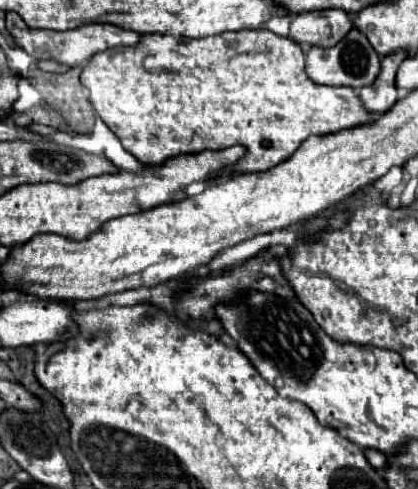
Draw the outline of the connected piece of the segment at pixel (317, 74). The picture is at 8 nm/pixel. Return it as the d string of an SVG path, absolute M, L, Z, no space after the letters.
M356 27L350 29L350 33L334 47L310 47L306 53L306 75L320 85L348 85L354 89L366 87L376 79L380 71L380 57L368 43L366 35L362 35Z

